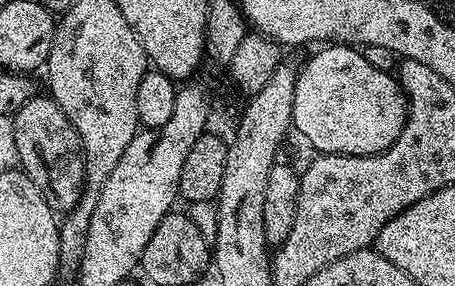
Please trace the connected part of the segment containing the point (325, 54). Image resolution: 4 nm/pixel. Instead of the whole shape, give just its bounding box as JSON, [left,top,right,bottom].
[292,44,408,154]

